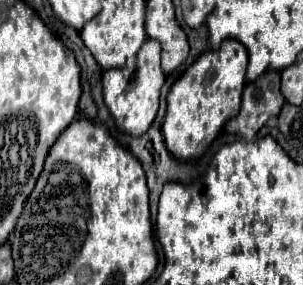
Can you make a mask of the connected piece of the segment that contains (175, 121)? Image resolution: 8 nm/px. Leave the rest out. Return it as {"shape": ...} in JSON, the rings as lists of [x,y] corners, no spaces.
{"shape":[[[222,42],[220,50],[206,50],[170,88],[168,110],[162,124],[164,142],[178,160],[198,160],[218,136],[228,118],[236,116],[246,80],[248,50],[236,42]]]}

